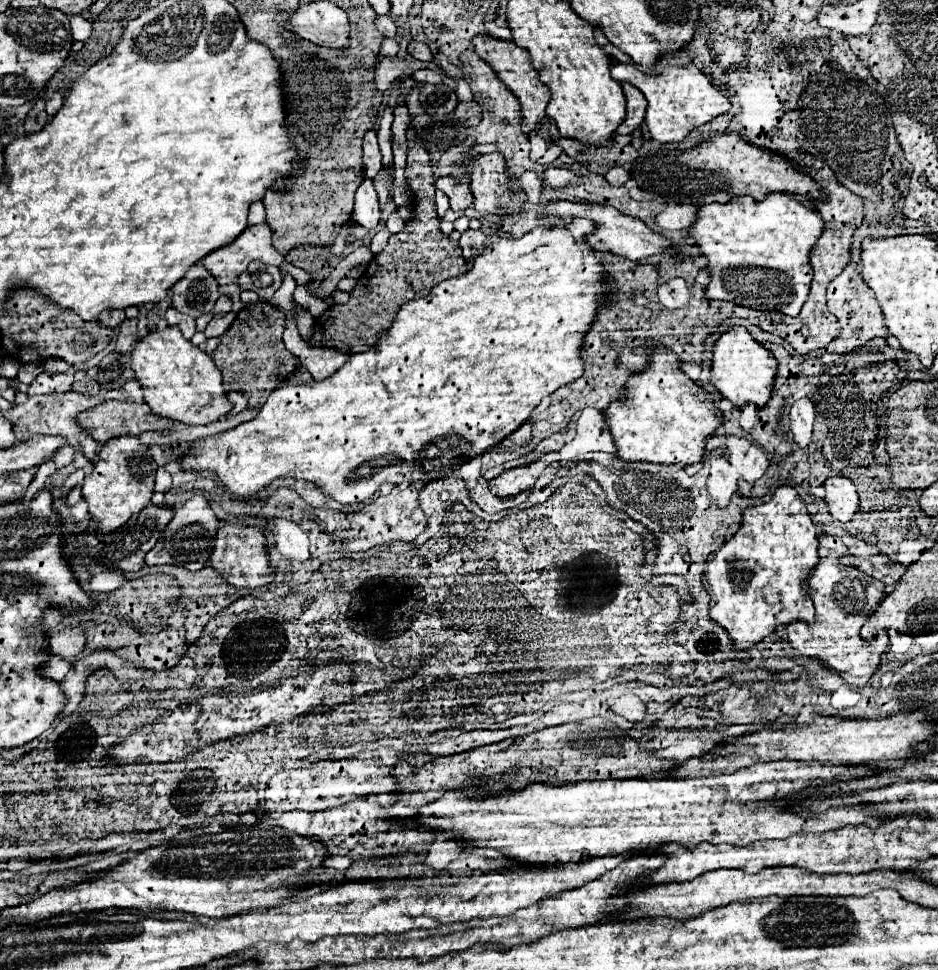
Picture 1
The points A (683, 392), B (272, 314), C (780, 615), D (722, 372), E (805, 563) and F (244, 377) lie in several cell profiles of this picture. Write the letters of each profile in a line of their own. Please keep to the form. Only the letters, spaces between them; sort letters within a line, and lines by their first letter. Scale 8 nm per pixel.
A
B F
C E
D

